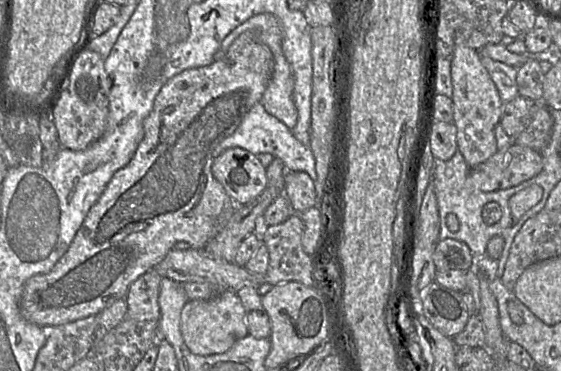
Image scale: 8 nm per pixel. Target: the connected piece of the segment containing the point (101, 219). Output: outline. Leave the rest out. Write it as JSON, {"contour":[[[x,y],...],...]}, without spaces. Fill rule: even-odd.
{"contour":[[[245,32],[230,45],[224,59],[215,60],[207,66],[184,70],[170,78],[163,85],[155,97],[151,112],[144,119],[144,137],[132,159],[114,173],[100,197],[87,213],[68,250],[58,260],[54,267],[48,273],[34,275],[25,282],[19,301],[19,307],[21,315],[27,321],[41,326],[48,332],[52,327],[70,323],[91,315],[97,315],[116,300],[125,298],[130,285],[141,275],[154,268],[162,261],[166,254],[174,248],[177,242],[185,241],[195,249],[203,249],[205,247],[207,242],[217,231],[218,218],[223,209],[229,202],[233,202],[226,193],[223,185],[212,174],[211,168],[214,161],[212,152],[220,142],[235,132],[249,110],[257,102],[261,101],[270,81],[273,68],[273,54],[269,47],[258,42],[252,32]]]}

